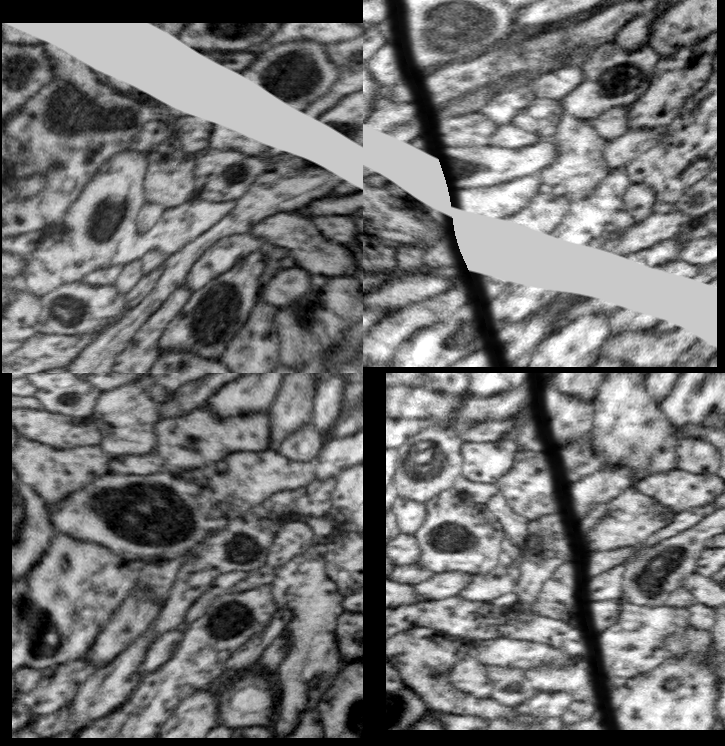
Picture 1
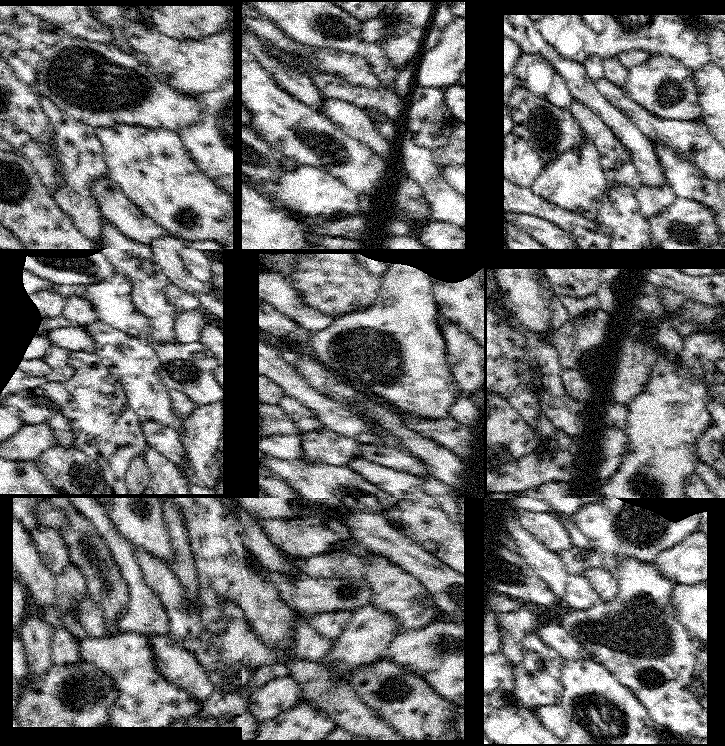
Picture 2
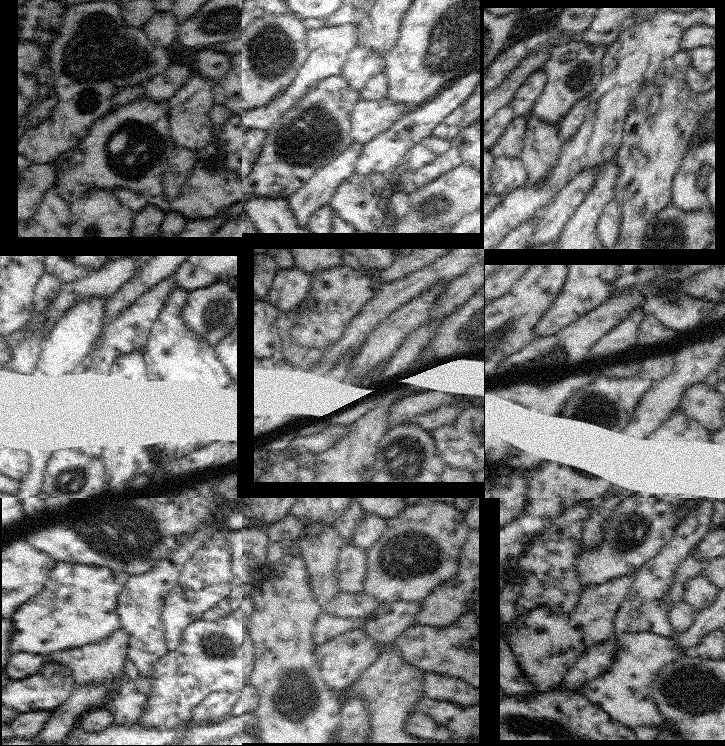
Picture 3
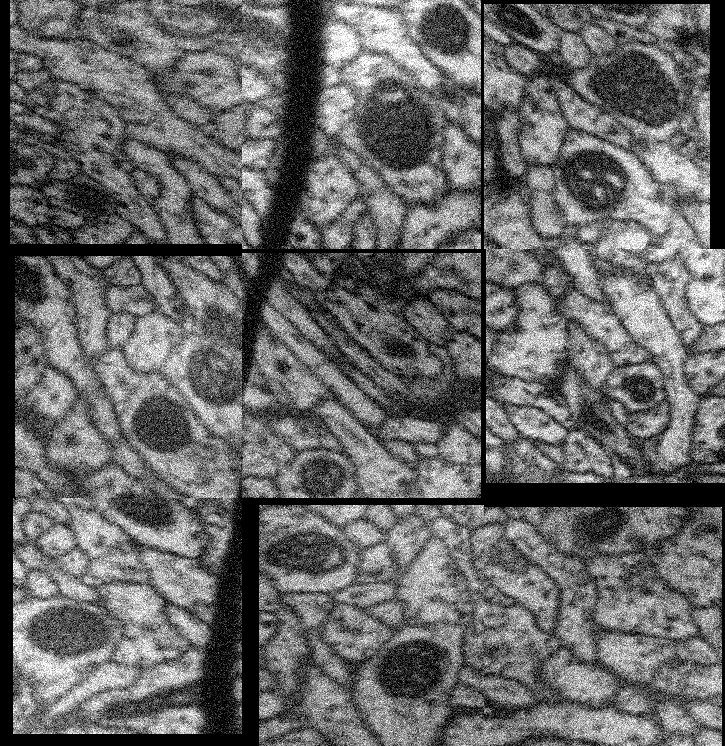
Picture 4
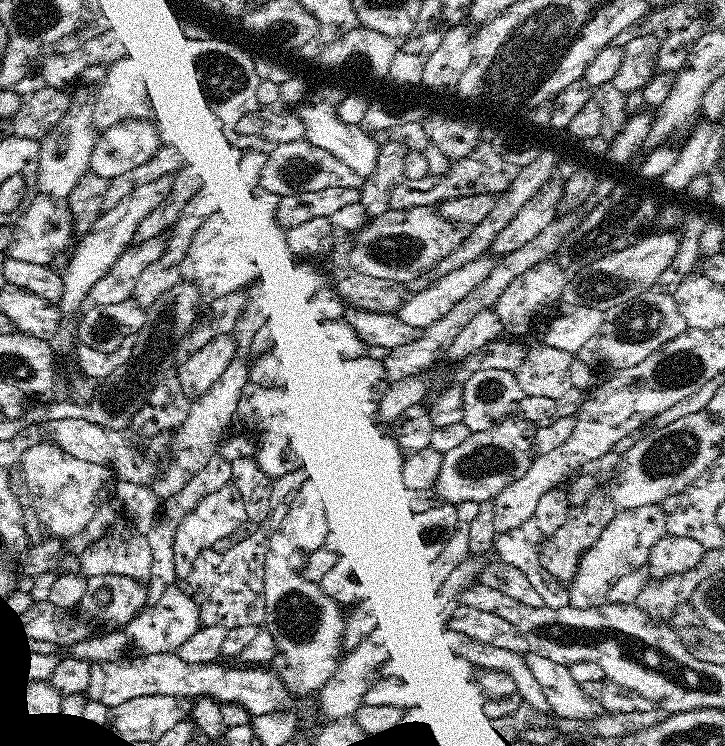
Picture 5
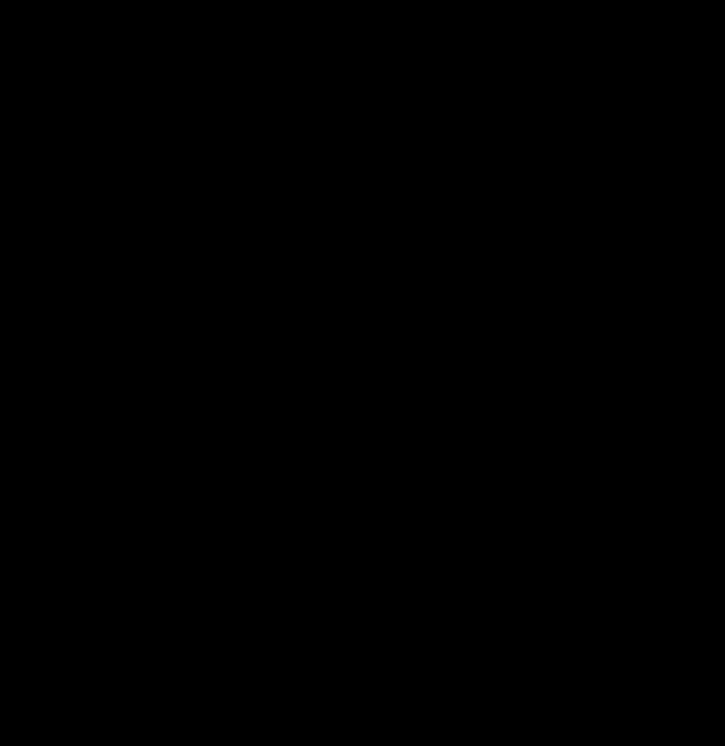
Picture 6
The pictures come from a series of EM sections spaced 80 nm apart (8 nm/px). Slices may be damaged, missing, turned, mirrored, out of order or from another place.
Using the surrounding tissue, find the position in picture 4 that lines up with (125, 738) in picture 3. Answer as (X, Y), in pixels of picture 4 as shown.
(591, 721)

